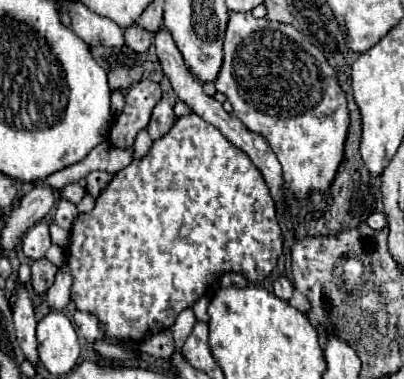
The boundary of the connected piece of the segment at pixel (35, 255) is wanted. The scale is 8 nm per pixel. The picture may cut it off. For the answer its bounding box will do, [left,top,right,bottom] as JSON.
[22,220,52,260]

